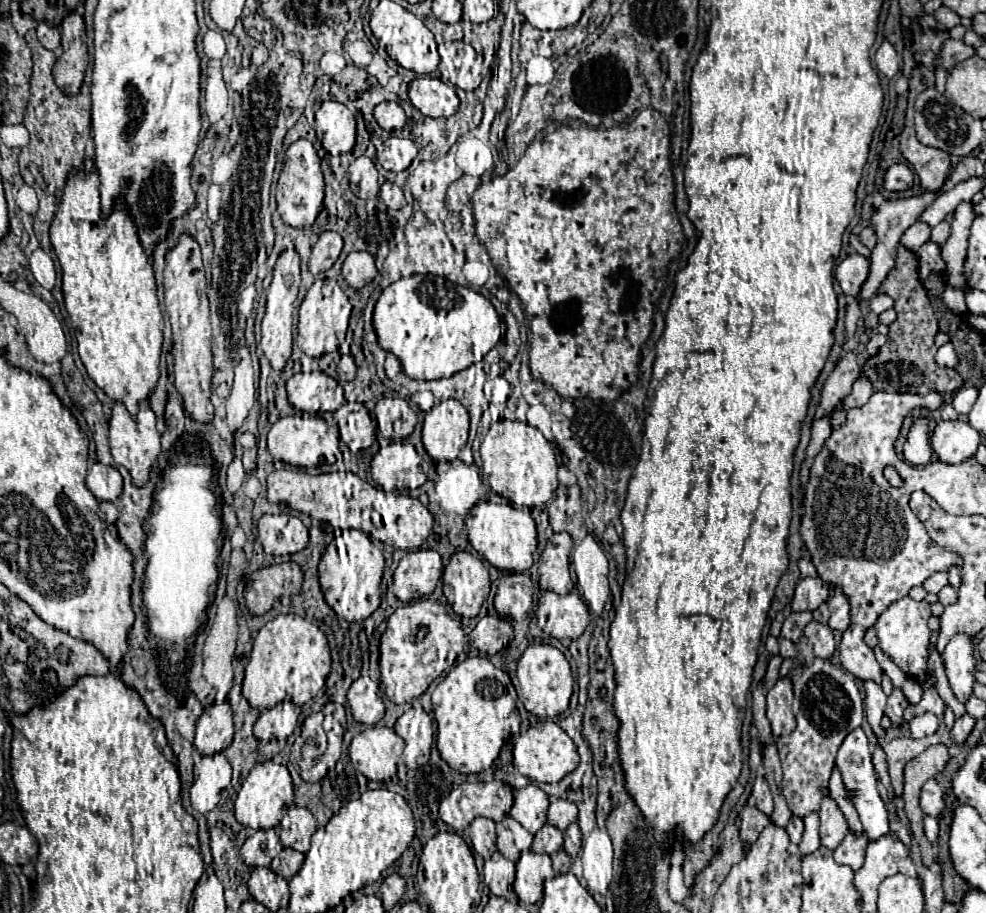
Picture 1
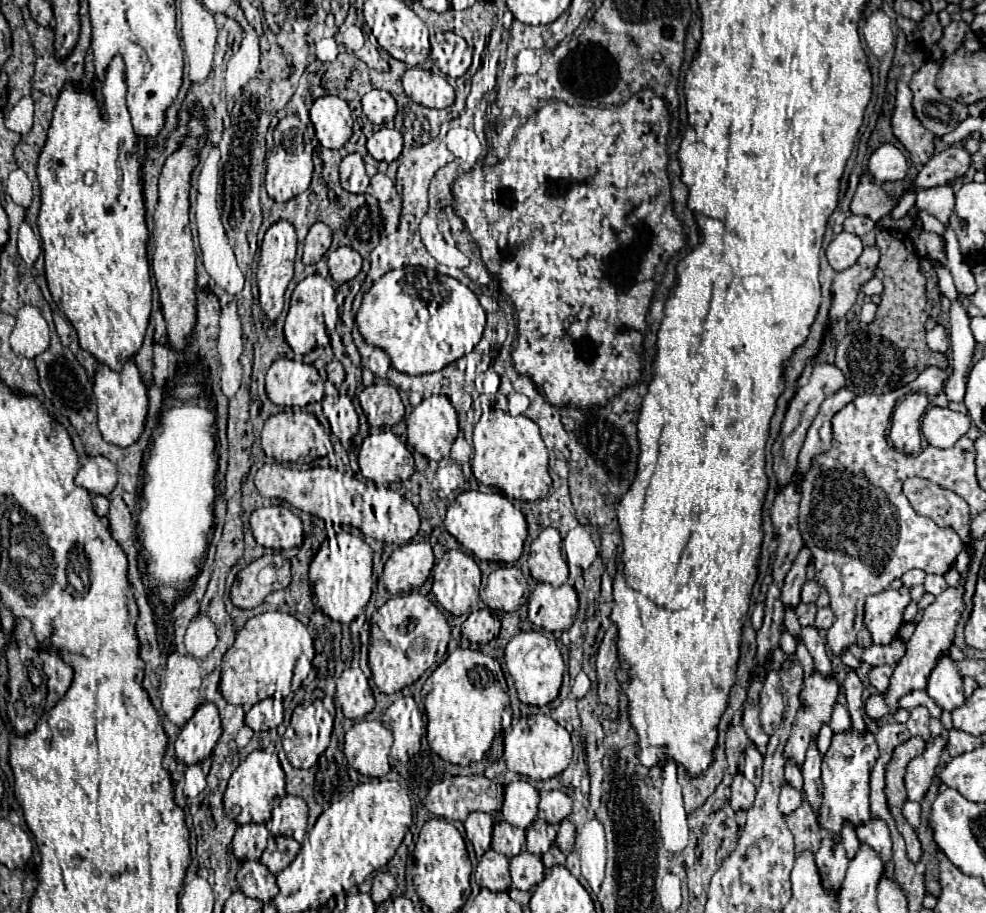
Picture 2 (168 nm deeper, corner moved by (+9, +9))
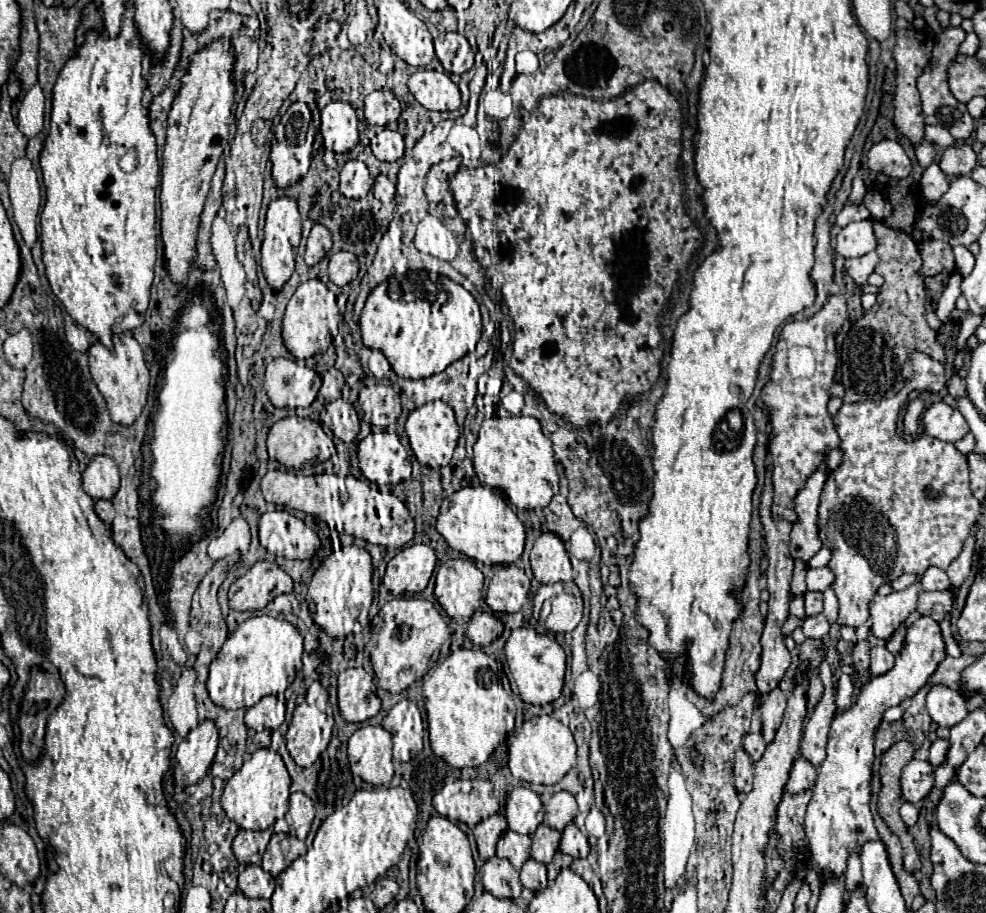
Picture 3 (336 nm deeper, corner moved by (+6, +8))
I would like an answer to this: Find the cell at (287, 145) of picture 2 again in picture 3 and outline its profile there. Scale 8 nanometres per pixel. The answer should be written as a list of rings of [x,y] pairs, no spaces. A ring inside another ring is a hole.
[[[292,102],[290,108],[284,112],[280,118],[280,124],[274,130],[274,140],[272,140],[272,152],[270,152],[270,162],[272,162],[272,178],[276,186],[284,188],[294,182],[298,182],[310,166],[312,158],[312,142],[308,138],[308,128],[312,124],[312,114],[304,102]]]

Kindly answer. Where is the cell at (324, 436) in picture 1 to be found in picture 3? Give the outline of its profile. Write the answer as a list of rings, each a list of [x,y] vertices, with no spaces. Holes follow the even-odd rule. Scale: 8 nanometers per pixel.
[[[287,416],[278,420],[270,432],[268,432],[268,454],[272,460],[278,460],[280,464],[293,471],[308,471],[309,466],[314,468],[311,474],[321,474],[323,464],[331,458],[332,452],[336,452],[333,440],[323,431],[321,423],[310,418],[300,419],[298,416]],[[316,430],[316,432],[312,432]]]

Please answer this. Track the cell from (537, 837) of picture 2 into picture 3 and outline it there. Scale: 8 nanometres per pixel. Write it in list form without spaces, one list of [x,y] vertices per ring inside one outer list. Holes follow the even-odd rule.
[[[540,824],[538,830],[532,834],[532,858],[542,864],[552,862],[558,846],[560,846],[560,832],[546,824]]]

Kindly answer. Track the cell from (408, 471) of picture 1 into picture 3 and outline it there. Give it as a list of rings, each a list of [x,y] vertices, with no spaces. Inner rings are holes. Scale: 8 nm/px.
[[[372,427],[372,432],[358,444],[362,474],[376,484],[398,484],[410,478],[412,464],[406,448],[394,432]]]

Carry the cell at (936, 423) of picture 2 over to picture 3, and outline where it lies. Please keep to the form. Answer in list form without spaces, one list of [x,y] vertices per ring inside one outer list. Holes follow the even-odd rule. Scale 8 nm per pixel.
[[[936,402],[926,408],[922,414],[922,424],[930,436],[944,442],[956,442],[970,432],[964,416],[946,402]]]

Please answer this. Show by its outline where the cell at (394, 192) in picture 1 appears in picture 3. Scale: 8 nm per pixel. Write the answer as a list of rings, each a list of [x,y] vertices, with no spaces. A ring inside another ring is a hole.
[[[380,174],[375,179],[372,193],[376,199],[383,203],[391,202],[396,195],[396,183],[392,182],[387,176]]]

